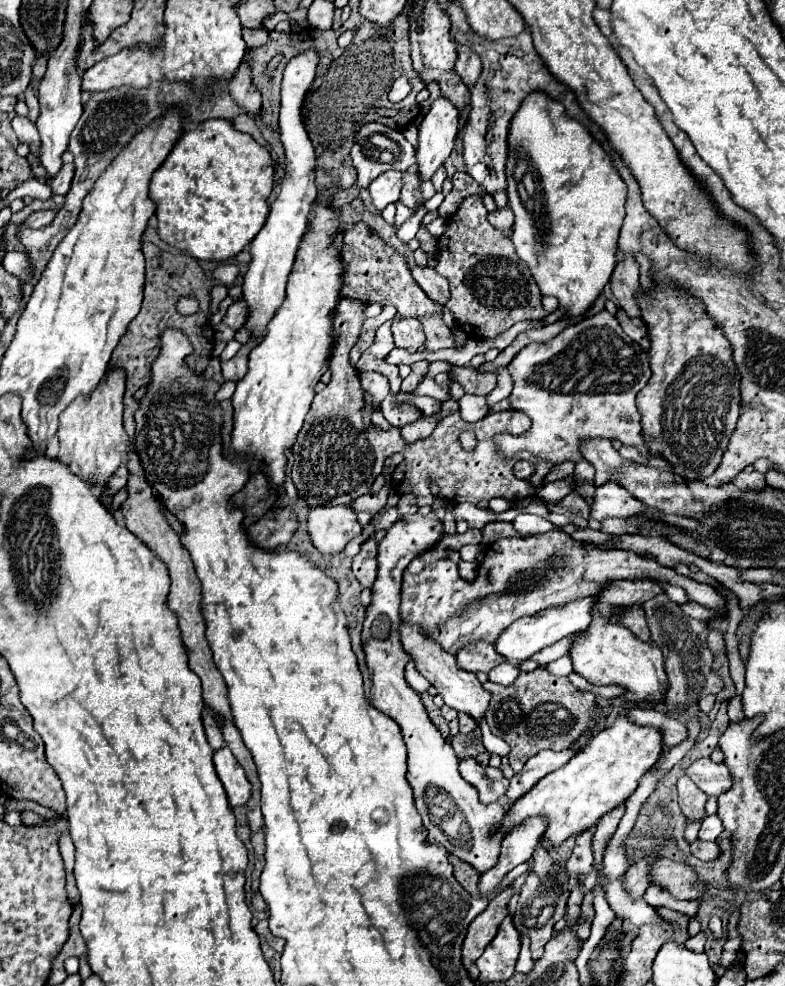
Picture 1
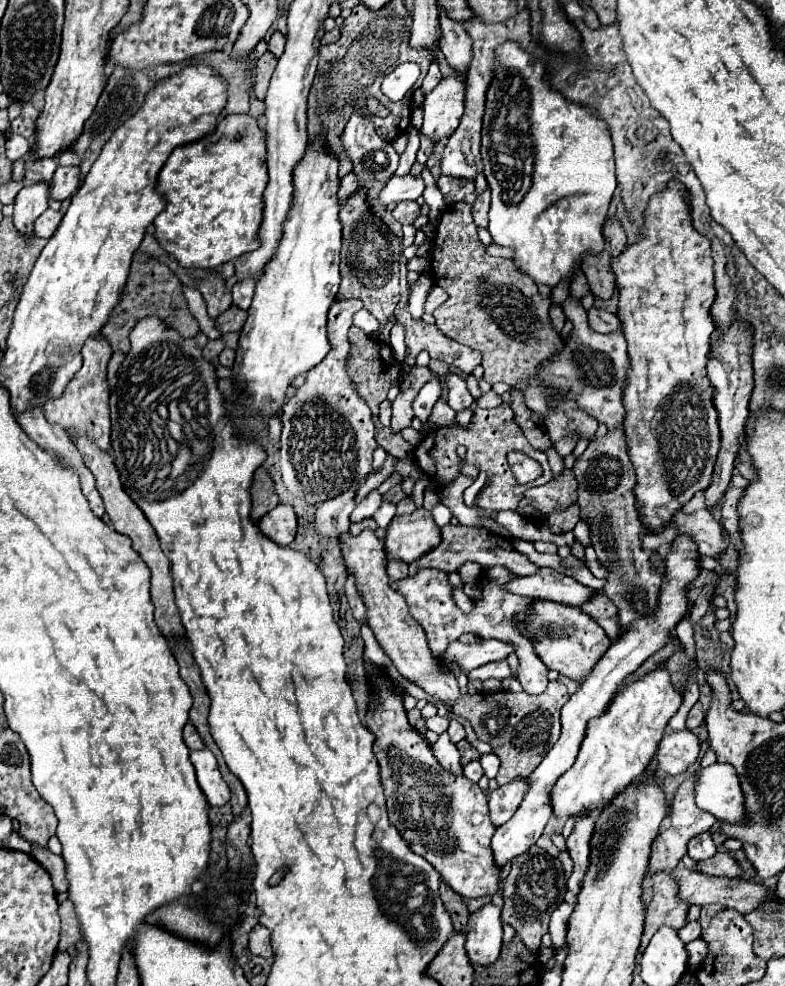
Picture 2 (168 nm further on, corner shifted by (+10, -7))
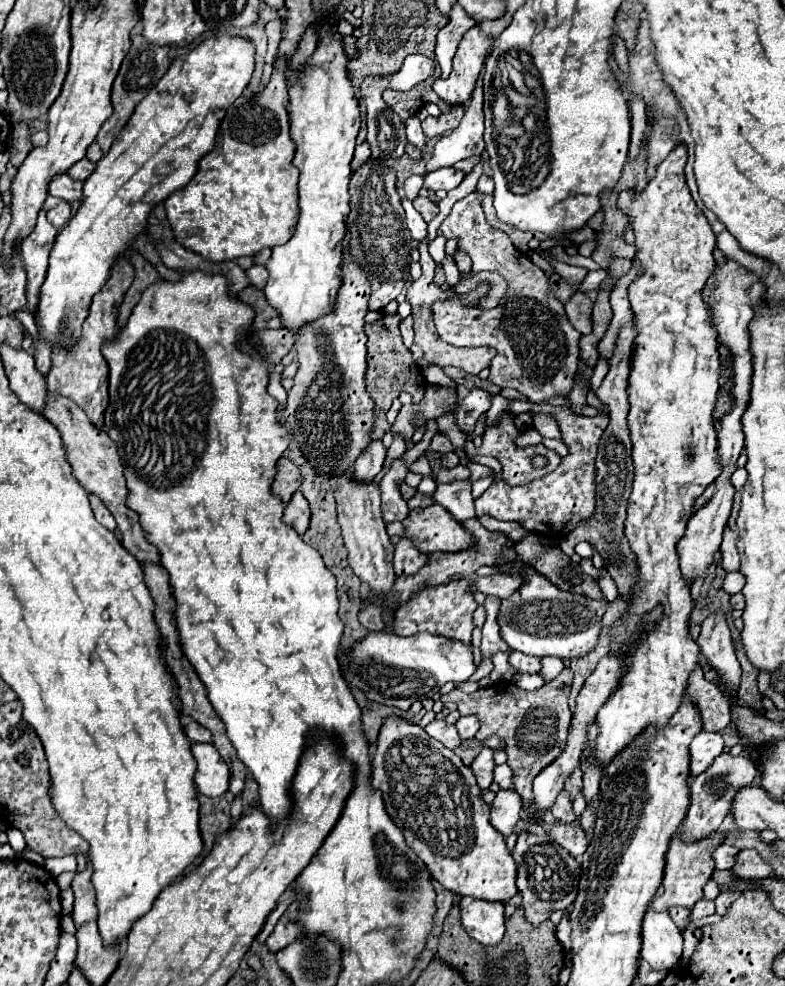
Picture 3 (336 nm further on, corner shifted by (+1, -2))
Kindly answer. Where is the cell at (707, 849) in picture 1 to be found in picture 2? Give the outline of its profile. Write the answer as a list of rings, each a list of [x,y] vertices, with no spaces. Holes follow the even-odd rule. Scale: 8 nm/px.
[[[718,851],[714,857],[696,863],[696,867],[706,875],[716,875],[716,877],[738,877],[742,873],[738,863],[726,851],[724,853]]]

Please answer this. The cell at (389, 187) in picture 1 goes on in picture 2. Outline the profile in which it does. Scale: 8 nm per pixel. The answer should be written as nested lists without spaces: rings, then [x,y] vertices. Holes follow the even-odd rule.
[[[392,175],[390,181],[384,185],[384,189],[378,195],[378,201],[388,207],[390,203],[398,203],[402,199],[418,199],[424,191],[424,181],[422,177],[412,177],[412,175]]]

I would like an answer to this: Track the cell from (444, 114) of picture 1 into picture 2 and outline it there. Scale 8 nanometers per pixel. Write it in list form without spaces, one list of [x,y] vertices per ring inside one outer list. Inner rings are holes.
[[[450,75],[440,81],[440,85],[430,91],[424,99],[424,123],[422,137],[432,143],[440,143],[444,137],[450,137],[460,123],[464,111],[464,75]]]

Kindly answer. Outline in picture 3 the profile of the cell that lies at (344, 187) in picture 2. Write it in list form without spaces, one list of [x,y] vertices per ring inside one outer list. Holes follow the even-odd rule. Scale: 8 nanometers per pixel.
[[[367,142],[357,144],[357,148],[355,148],[355,158],[353,158],[353,162],[351,162],[353,170],[355,170],[359,164],[363,164],[367,156],[371,156],[371,148],[369,148],[369,144],[367,144]]]

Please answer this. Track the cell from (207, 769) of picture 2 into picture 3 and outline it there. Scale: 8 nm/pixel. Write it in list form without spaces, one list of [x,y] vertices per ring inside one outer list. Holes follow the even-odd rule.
[[[191,742],[191,754],[197,762],[193,776],[197,792],[205,796],[221,796],[229,788],[229,768],[213,744]]]

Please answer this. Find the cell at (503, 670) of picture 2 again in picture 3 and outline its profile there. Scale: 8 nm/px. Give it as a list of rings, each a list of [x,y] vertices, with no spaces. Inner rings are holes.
[[[511,652],[509,662],[513,668],[517,668],[517,672],[535,674],[541,670],[541,658],[539,656],[527,656],[527,654],[519,654],[519,652]]]

